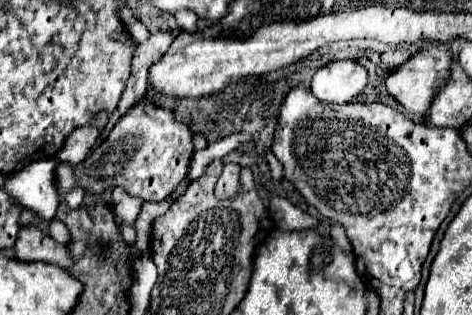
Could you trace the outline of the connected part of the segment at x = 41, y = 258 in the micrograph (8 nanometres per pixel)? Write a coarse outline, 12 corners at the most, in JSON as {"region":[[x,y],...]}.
{"region":[[24,226],[16,240],[16,258],[72,264],[66,246],[36,226]]}

